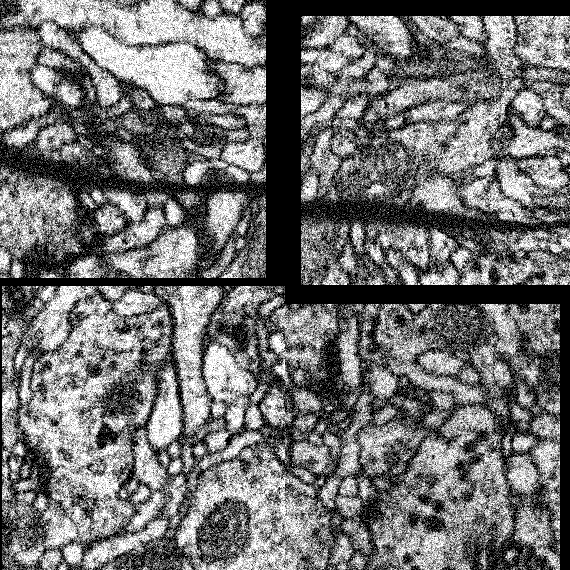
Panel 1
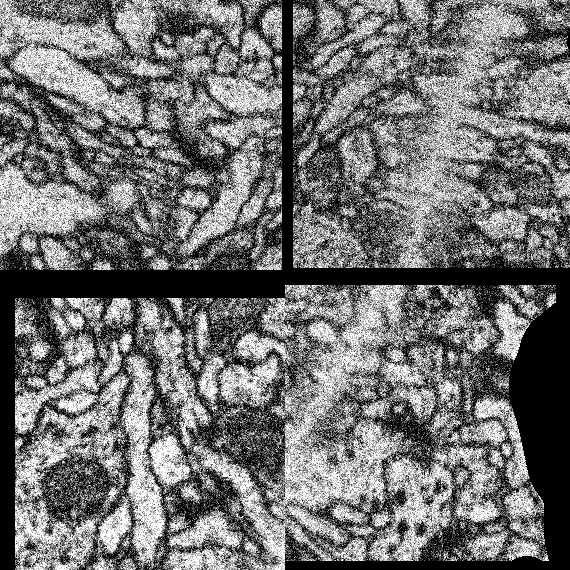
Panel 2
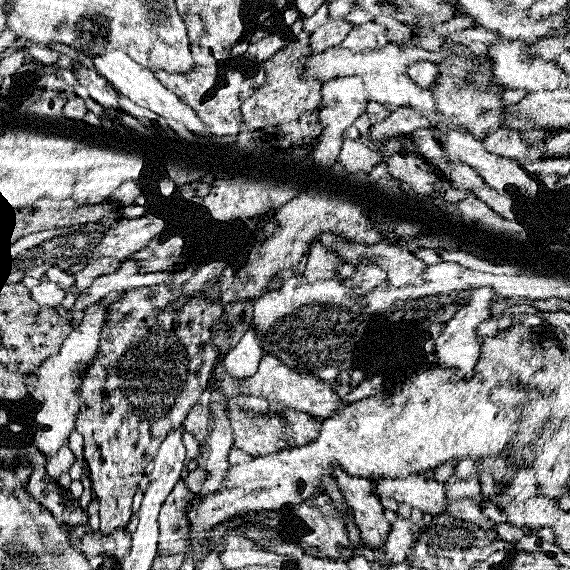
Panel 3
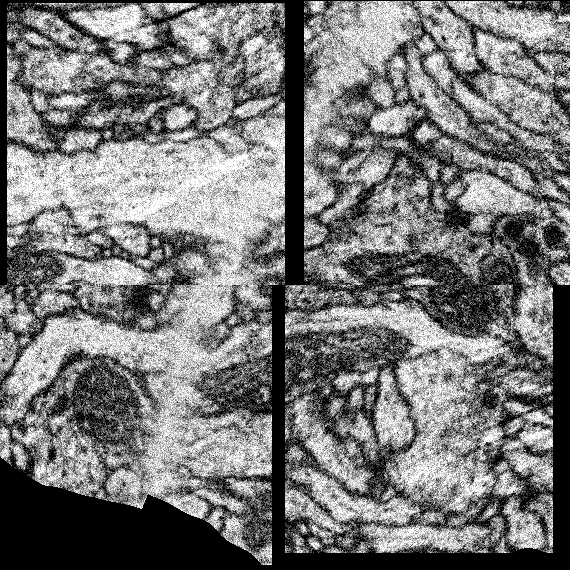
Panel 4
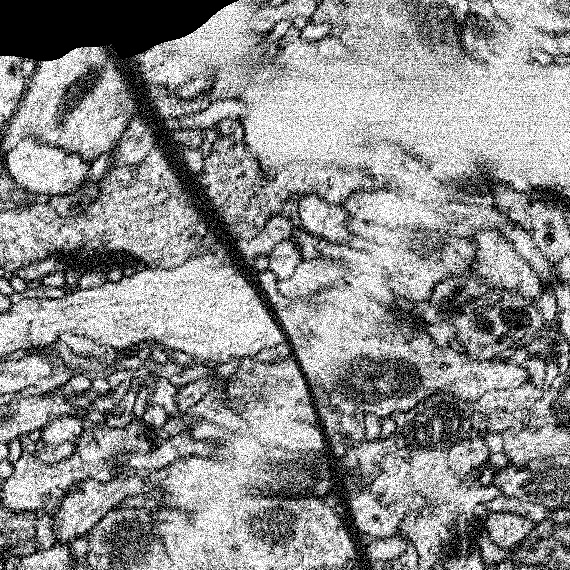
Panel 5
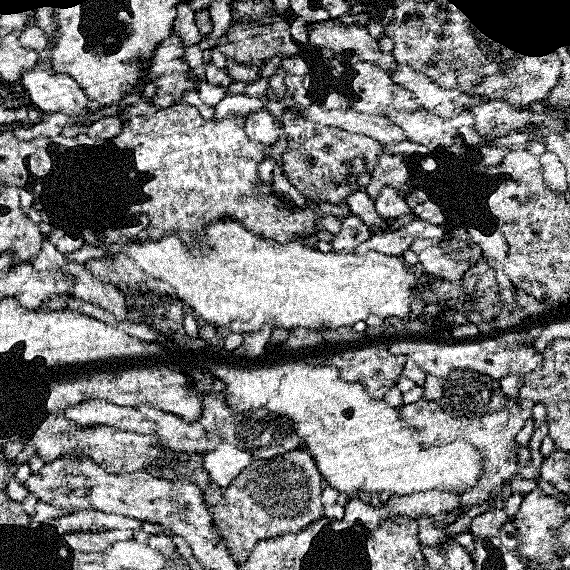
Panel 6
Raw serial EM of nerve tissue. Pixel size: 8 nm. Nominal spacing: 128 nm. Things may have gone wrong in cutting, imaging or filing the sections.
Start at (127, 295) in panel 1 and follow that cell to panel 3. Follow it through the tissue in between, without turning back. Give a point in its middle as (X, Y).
(125, 280)

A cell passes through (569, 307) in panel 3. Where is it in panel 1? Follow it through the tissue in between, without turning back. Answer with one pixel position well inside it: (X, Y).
(433, 362)

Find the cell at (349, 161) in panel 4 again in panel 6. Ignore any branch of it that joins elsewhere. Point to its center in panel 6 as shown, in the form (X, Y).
(393, 244)

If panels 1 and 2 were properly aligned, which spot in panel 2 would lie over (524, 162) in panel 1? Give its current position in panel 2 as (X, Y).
(470, 138)

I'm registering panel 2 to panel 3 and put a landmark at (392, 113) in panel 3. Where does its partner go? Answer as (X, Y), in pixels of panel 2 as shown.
(304, 138)

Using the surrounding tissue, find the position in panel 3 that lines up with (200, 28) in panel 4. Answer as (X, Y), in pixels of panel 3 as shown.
(164, 83)

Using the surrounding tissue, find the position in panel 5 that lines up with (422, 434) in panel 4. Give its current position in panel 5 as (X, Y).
(410, 540)

